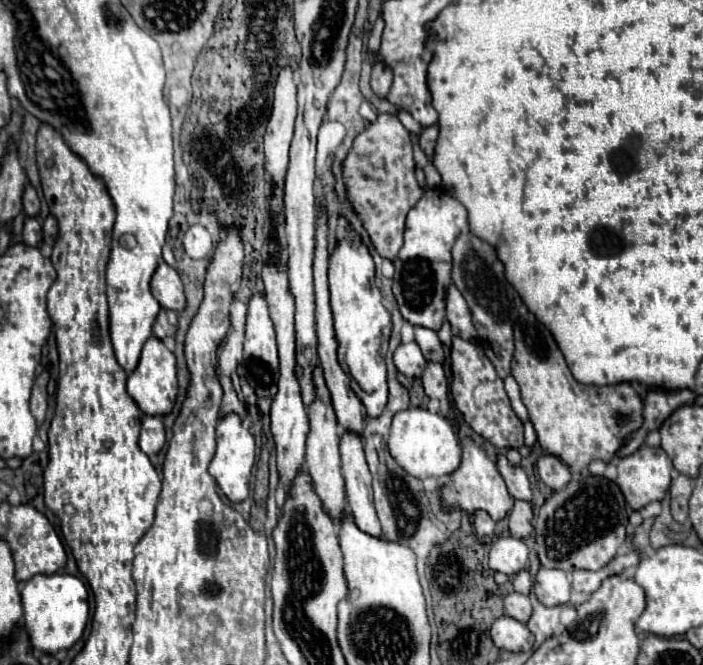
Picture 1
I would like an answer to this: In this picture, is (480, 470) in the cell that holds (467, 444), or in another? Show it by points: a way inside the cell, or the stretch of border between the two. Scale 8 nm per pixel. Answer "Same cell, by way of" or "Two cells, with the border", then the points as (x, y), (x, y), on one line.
Same cell, by way of (474, 455)

